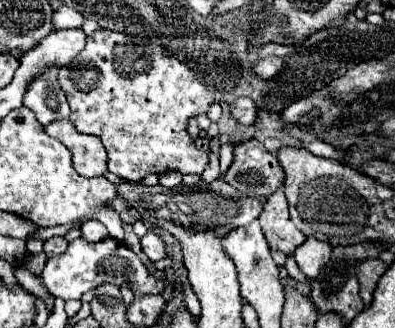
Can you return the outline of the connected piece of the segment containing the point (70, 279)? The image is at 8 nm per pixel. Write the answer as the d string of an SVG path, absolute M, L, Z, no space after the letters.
M107 237L105 241L97 241L97 243L89 243L85 239L71 241L65 253L47 259L41 279L53 297L61 297L65 301L81 299L83 293L103 283L113 283L113 285L131 283L135 293L161 293L163 291L163 281L149 273L149 269L143 265L139 255L135 255L125 243L113 237Z

